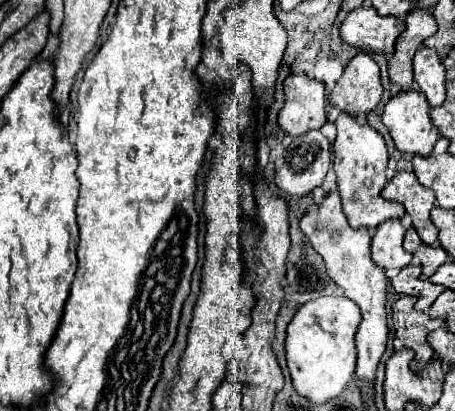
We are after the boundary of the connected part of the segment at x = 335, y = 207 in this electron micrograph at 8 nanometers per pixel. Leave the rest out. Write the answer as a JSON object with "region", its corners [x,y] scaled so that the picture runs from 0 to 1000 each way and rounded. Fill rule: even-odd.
{"region":[[[732,462],[723,467],[710,491],[688,506],[684,516],[670,516],[662,540],[657,540],[666,569],[679,579],[684,599],[705,618],[705,628],[714,633],[714,647],[719,647],[719,667],[723,676],[749,696],[758,706],[758,720],[776,735],[785,735],[785,745],[793,749],[793,764],[798,764],[798,779],[789,788],[789,803],[785,803],[785,818],[780,818],[780,832],[785,832],[785,915],[802,920],[811,934],[824,929],[824,900],[829,900],[829,881],[833,871],[842,866],[846,856],[846,842],[851,842],[851,774],[846,774],[846,730],[851,730],[851,676],[846,676],[846,662],[842,652],[833,652],[820,633],[815,633],[815,569],[807,555],[771,555],[767,540],[763,540],[763,526],[754,516],[754,491],[749,491],[749,477],[745,477],[745,462]]]}

